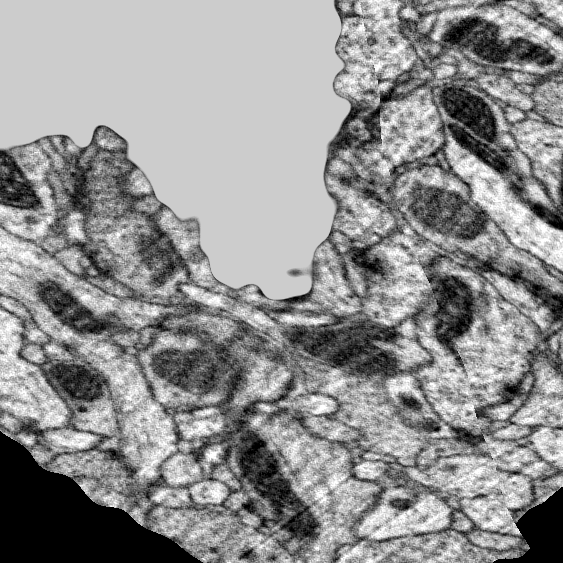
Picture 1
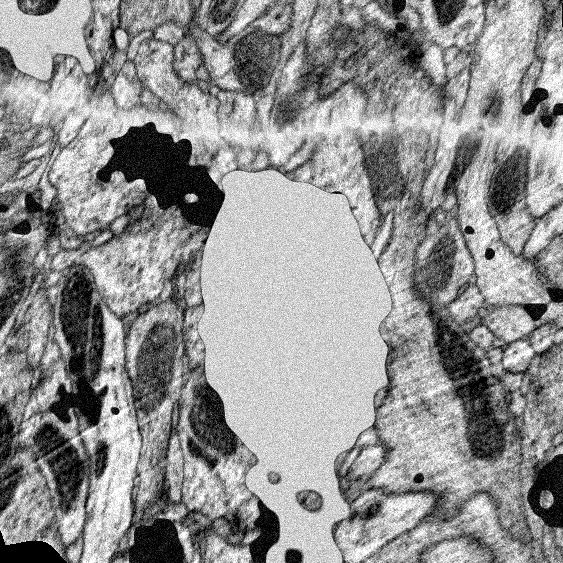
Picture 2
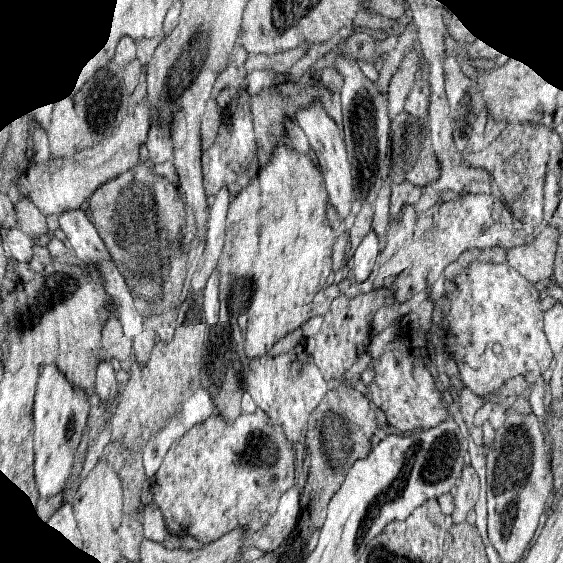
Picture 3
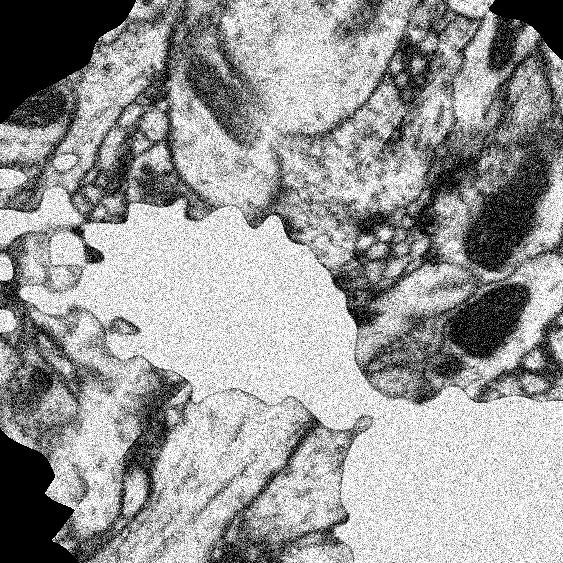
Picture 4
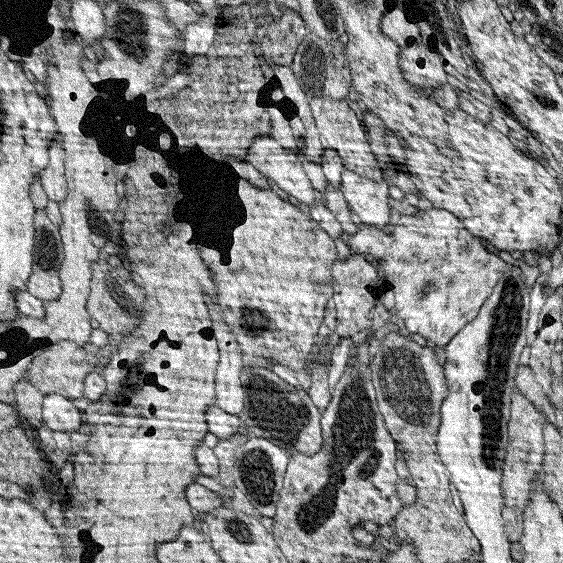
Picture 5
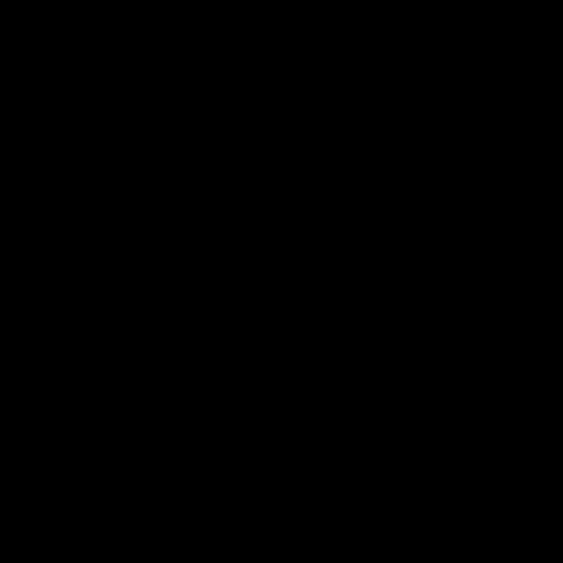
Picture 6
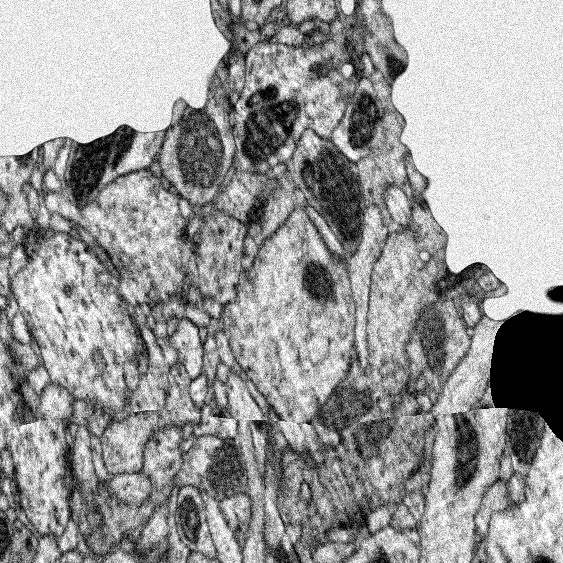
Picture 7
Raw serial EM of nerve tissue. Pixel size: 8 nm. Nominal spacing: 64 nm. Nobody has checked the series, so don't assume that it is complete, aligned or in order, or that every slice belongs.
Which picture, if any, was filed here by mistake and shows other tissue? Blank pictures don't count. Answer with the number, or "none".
4

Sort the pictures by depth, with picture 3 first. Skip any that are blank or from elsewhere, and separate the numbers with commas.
3, 1, 2, 7, 5

